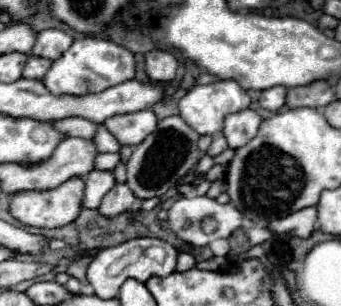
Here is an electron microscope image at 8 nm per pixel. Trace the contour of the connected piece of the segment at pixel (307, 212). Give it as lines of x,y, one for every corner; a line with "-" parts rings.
303,208
297,210
289,216
283,218
275,218
271,222
267,222
267,228
273,234
291,234
291,236
299,236
299,238
309,238
311,232
315,230
315,222
317,222
317,208

